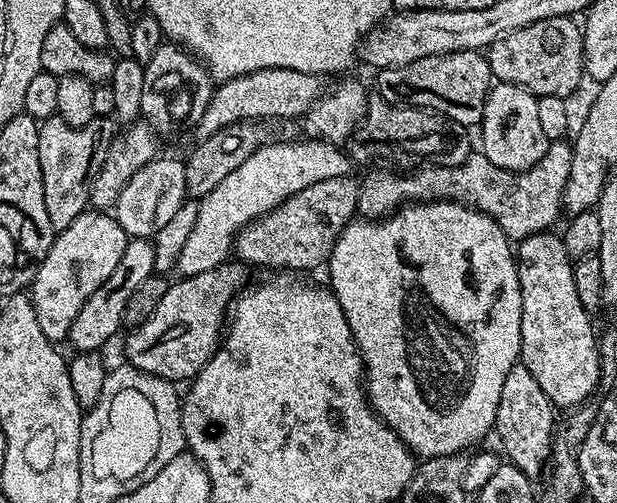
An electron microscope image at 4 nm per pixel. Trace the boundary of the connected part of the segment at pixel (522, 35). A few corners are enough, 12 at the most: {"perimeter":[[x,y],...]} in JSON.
{"perimeter":[[541,19],[498,37],[496,82],[568,97],[585,75],[578,20]]}

